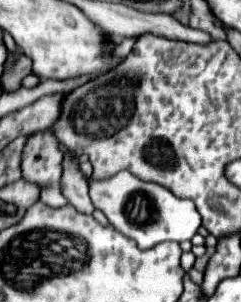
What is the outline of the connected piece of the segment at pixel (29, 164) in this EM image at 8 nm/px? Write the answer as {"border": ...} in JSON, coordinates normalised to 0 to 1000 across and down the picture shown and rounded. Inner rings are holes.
{"border":[[[216,427],[116,447],[91,500],[91,593],[149,606],[166,619],[166,666],[207,685],[282,679],[282,659],[249,632],[257,513],[249,467]]]}

